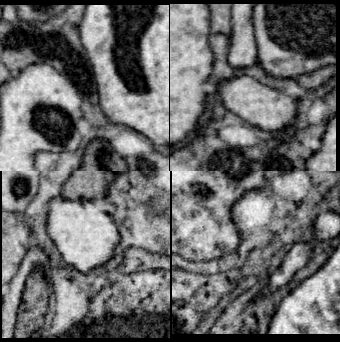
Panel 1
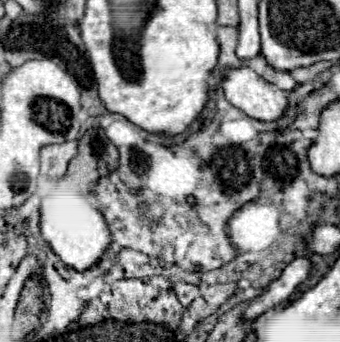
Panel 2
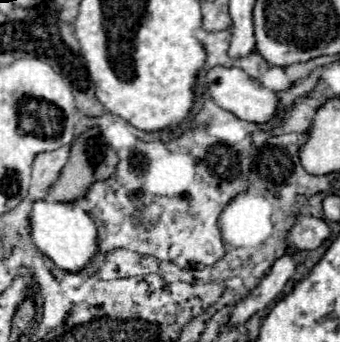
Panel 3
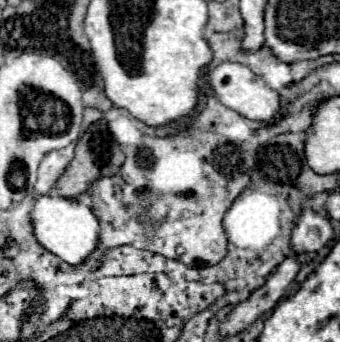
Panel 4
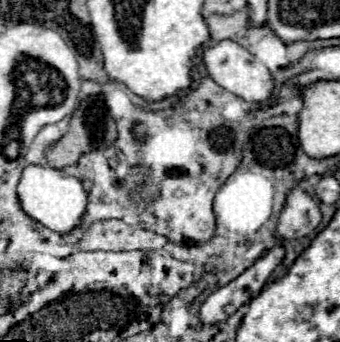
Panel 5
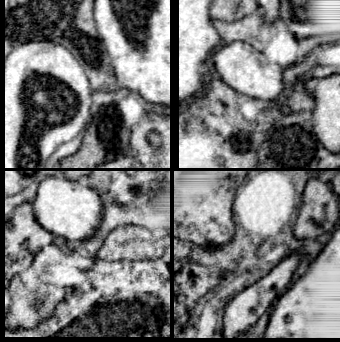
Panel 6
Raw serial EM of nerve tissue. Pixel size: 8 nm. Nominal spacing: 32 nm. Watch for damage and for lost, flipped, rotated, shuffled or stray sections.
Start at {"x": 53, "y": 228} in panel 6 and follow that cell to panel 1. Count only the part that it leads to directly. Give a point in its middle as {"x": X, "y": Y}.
{"x": 86, "y": 238}

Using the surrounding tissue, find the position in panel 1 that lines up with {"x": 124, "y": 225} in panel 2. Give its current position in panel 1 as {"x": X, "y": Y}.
{"x": 128, "y": 223}

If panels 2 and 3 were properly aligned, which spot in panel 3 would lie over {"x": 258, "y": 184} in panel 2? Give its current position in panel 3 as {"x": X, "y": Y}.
{"x": 250, "y": 180}

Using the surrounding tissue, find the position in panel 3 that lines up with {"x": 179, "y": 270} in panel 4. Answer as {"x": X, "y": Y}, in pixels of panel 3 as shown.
{"x": 173, "y": 271}

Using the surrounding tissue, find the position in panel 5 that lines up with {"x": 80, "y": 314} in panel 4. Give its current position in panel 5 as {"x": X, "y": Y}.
{"x": 68, "y": 288}

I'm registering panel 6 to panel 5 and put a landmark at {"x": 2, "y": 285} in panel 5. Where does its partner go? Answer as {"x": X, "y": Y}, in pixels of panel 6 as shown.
{"x": 30, "y": 302}

